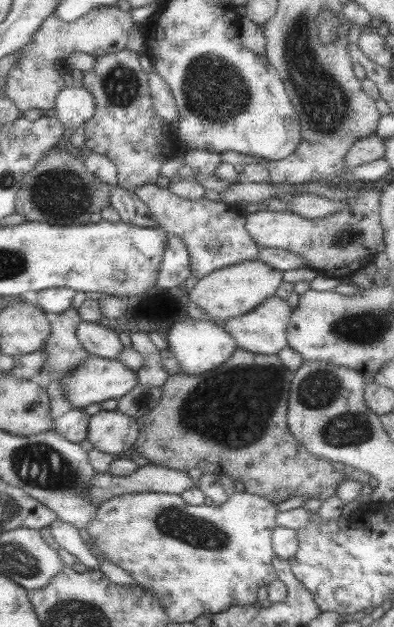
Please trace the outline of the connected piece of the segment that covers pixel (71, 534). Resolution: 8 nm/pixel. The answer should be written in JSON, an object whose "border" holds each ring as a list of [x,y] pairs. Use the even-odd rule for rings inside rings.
{"border":[[[54,520],[54,522],[47,525],[47,529],[50,531],[50,537],[58,544],[58,547],[72,554],[78,560],[78,563],[82,563],[84,567],[89,569],[99,569],[96,557],[84,545],[82,539],[80,539],[80,533],[74,526]]]}

